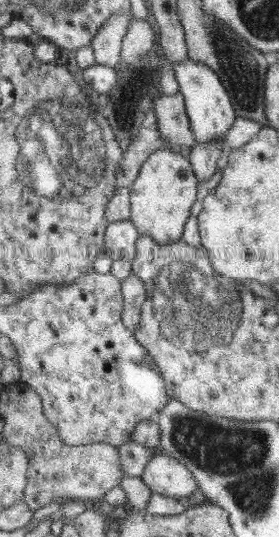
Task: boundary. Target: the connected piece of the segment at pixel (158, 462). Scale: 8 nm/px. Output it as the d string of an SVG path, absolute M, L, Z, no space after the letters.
M162 452L148 464L142 480L151 492L169 497L191 498L196 492L195 475L182 462Z

